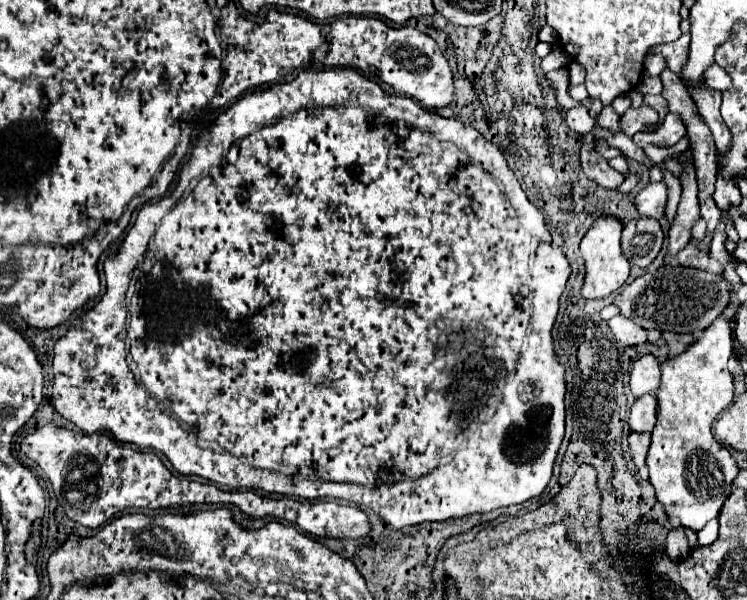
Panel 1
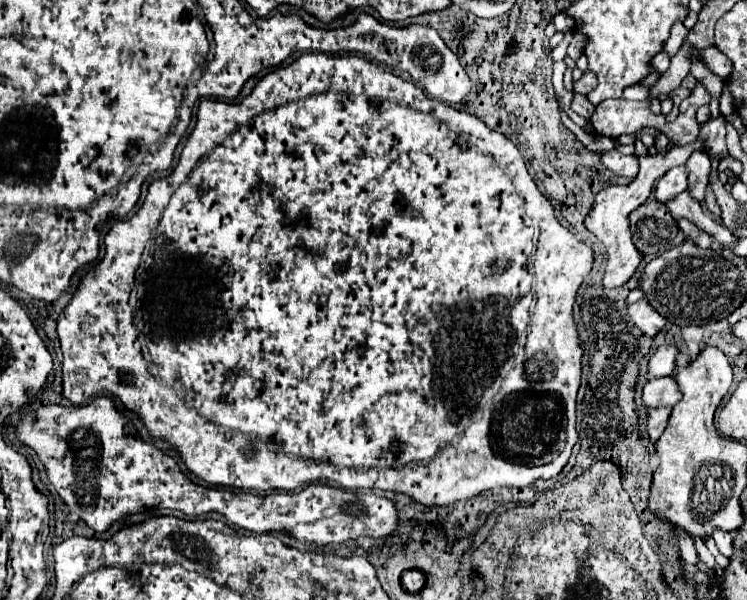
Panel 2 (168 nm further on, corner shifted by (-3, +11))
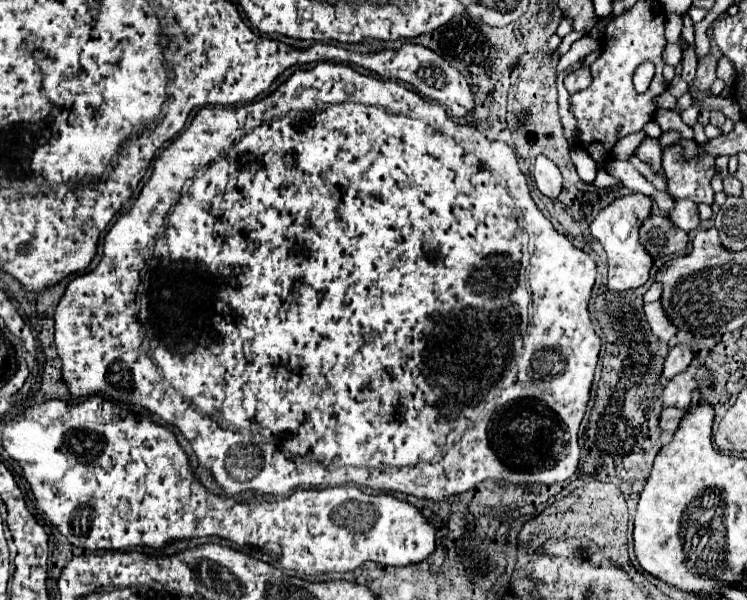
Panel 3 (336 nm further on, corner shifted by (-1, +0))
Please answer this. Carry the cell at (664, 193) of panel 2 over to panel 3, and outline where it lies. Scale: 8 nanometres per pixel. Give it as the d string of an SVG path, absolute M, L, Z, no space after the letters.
M680 144L666 146L662 150L662 168L668 180L668 192L680 198L692 198L696 204L714 204L714 190L710 186L712 176L716 174L716 158L708 152L698 154L692 160L682 158L684 150Z

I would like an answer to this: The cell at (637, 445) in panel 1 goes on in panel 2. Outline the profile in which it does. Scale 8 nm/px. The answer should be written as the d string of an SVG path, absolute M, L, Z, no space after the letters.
M650 409L648 417L646 417L646 431L650 437L650 443L654 445L658 441L658 437L662 435L666 423L670 417L670 409Z

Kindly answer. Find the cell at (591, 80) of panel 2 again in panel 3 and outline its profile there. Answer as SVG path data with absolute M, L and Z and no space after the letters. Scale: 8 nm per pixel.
M584 66L584 68L572 72L572 74L568 74L568 76L564 78L564 86L566 86L566 90L568 90L570 94L576 92L576 90L588 88L590 82L592 82L592 78L590 78L590 68L588 68L588 66Z

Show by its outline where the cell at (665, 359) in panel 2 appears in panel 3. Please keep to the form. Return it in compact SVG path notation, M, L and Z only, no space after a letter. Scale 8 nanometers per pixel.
M676 344L676 346L672 346L670 352L668 352L668 358L666 358L666 362L664 362L662 380L668 382L668 380L674 378L676 374L684 372L684 370L690 366L692 358L694 358L694 354L692 354L692 350L690 350L688 344Z

